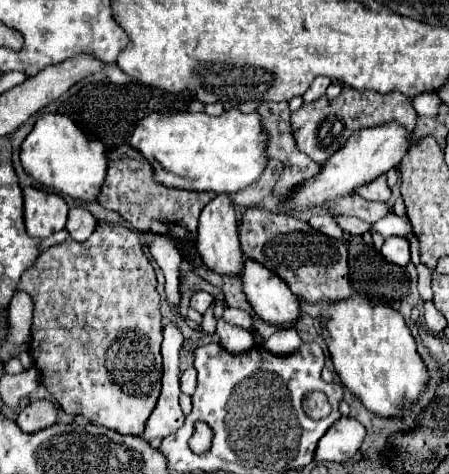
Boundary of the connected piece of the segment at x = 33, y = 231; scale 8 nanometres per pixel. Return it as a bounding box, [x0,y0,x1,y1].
[23,186,69,238]

